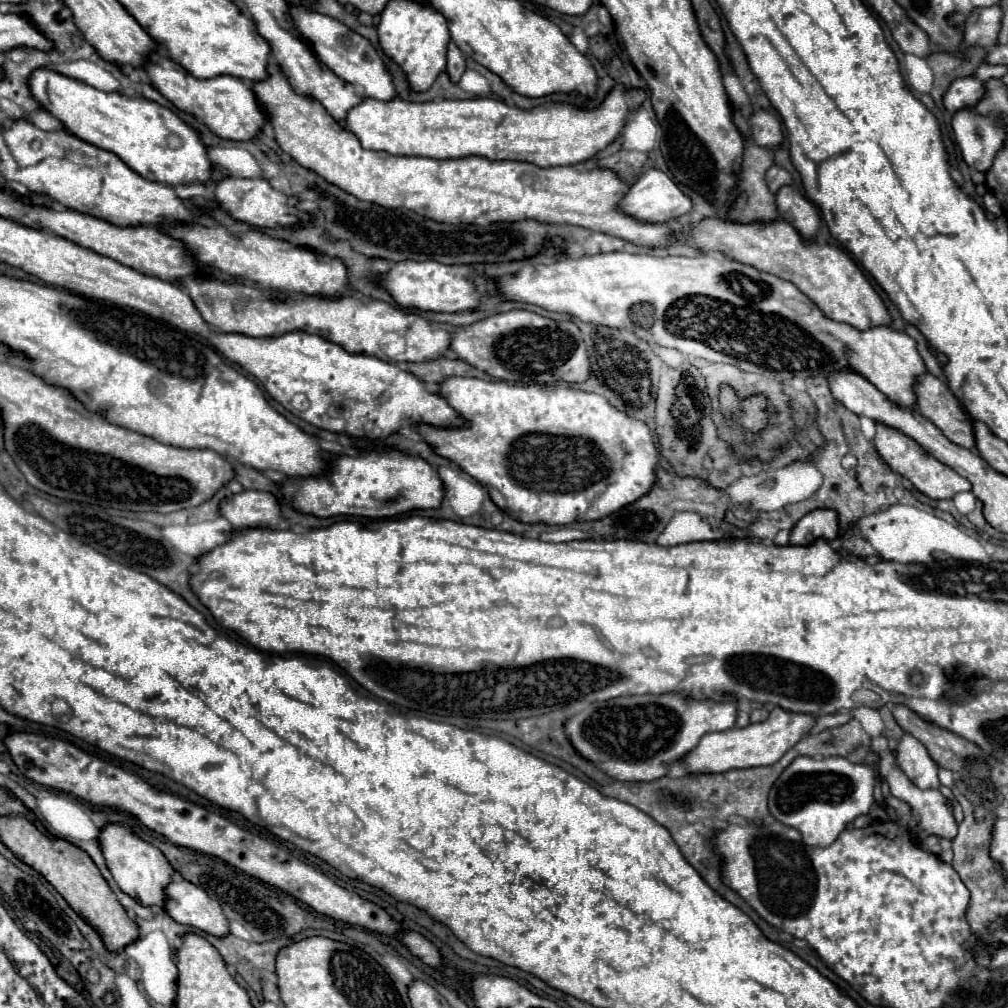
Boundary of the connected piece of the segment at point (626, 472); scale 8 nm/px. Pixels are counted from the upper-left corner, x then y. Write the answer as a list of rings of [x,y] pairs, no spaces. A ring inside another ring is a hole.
[[[445,377],[439,383],[437,389],[439,395],[443,395],[447,399],[447,403],[455,409],[455,413],[465,421],[463,427],[433,427],[427,423],[419,423],[415,429],[419,431],[419,435],[431,445],[433,453],[457,463],[467,475],[475,477],[487,491],[491,501],[499,507],[499,509],[507,509],[507,515],[511,515],[517,521],[523,523],[547,523],[547,525],[571,525],[571,523],[579,523],[579,521],[593,521],[593,519],[603,519],[623,507],[627,507],[629,503],[637,501],[641,495],[645,495],[651,485],[655,483],[655,467],[657,467],[657,447],[653,443],[651,431],[643,421],[631,419],[625,413],[621,413],[619,409],[611,407],[607,403],[605,397],[595,395],[595,393],[583,393],[583,391],[575,391],[575,389],[567,389],[567,387],[551,387],[551,385],[531,384],[527,387],[521,385],[507,385],[505,381],[485,381],[485,379],[477,379],[477,377]]]

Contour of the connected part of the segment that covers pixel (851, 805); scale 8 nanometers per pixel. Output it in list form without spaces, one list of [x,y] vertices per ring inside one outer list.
[[[799,755],[779,775],[769,793],[771,815],[801,831],[803,841],[817,847],[827,847],[855,817],[869,813],[873,805],[875,775],[869,765],[855,765],[845,757],[815,759]]]

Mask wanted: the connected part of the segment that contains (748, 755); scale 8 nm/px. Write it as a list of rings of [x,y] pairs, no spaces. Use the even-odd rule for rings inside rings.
[[[773,707],[763,723],[751,723],[745,729],[729,729],[723,733],[705,735],[697,749],[685,755],[683,767],[687,773],[723,773],[729,769],[747,769],[759,765],[773,765],[785,751],[789,751],[805,733],[815,725],[815,715],[793,713],[781,707]]]

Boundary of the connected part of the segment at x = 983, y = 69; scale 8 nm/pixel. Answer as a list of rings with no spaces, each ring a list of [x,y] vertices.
[[[981,65],[979,69],[977,69],[977,73],[975,73],[975,77],[977,79],[981,79],[981,81],[985,81],[985,79],[995,79],[997,75],[999,75],[999,71],[1005,71],[1005,67],[1003,65]]]

